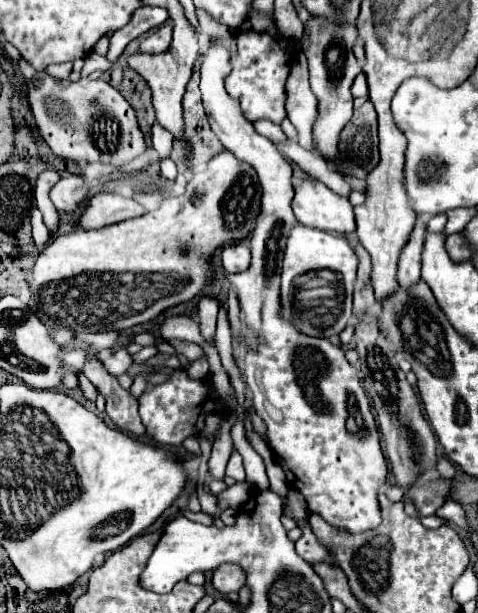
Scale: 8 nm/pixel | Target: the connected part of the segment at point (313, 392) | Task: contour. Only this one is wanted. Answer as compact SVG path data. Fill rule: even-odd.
M211 42L207 54L203 56L203 66L201 66L201 94L203 94L203 104L205 104L211 130L217 134L217 138L229 152L233 152L239 160L249 162L257 170L259 182L263 188L261 212L257 216L257 224L253 232L249 234L251 266L239 274L229 276L233 286L237 288L243 322L247 324L249 334L259 340L257 354L247 354L245 366L243 366L243 376L253 396L253 408L255 408L255 414L265 422L265 436L267 436L269 448L273 450L275 458L279 458L279 464L283 472L287 474L289 486L305 498L309 512L319 514L327 524L339 530L345 530L349 534L373 530L381 524L381 506L379 506L377 496L387 486L387 460L383 456L379 430L371 414L369 396L357 376L357 368L347 362L341 346L333 346L325 338L309 338L301 334L295 326L289 326L289 322L279 318L279 310L281 310L279 308L279 274L281 274L283 250L285 250L285 240L289 236L289 230L295 224L295 216L291 212L293 168L281 156L281 152L267 138L257 134L253 124L249 124L243 118L237 106L237 100L229 98L229 94L225 92L225 86L223 86L225 74L229 74L229 50L219 42Z

